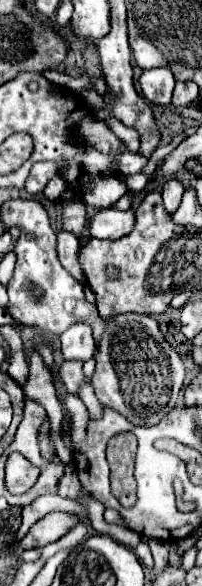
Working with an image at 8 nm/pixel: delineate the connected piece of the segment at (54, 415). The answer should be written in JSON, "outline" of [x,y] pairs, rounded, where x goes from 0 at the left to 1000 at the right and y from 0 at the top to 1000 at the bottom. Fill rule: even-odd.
{"outline":[[[178,601],[149,608],[149,642],[119,655],[119,669],[139,679],[198,686],[228,696],[248,720],[257,720],[257,747],[277,758],[277,771],[317,792],[356,788],[356,771],[327,761],[327,754],[297,747],[297,734],[307,734],[307,720],[317,720],[317,689],[277,676],[267,645],[257,645],[248,628],[208,614],[208,608]]]}

